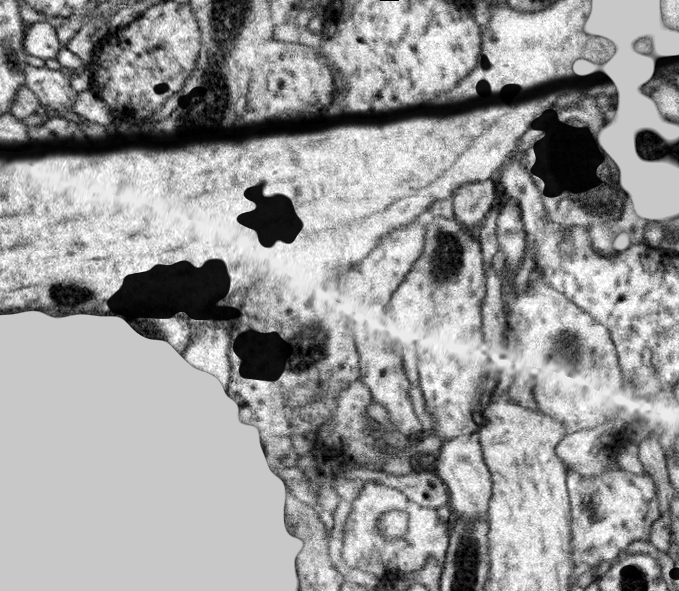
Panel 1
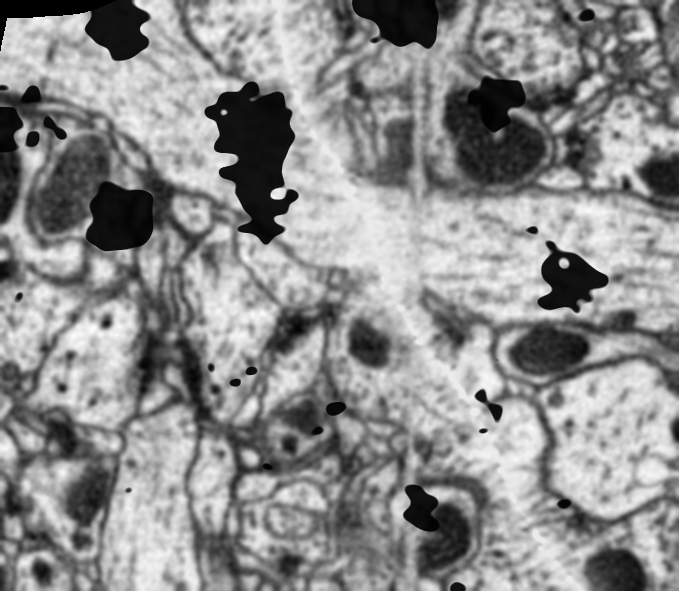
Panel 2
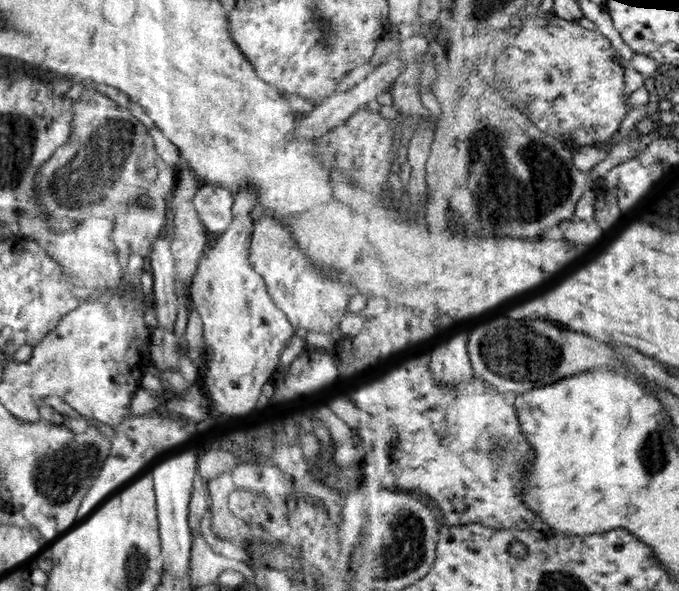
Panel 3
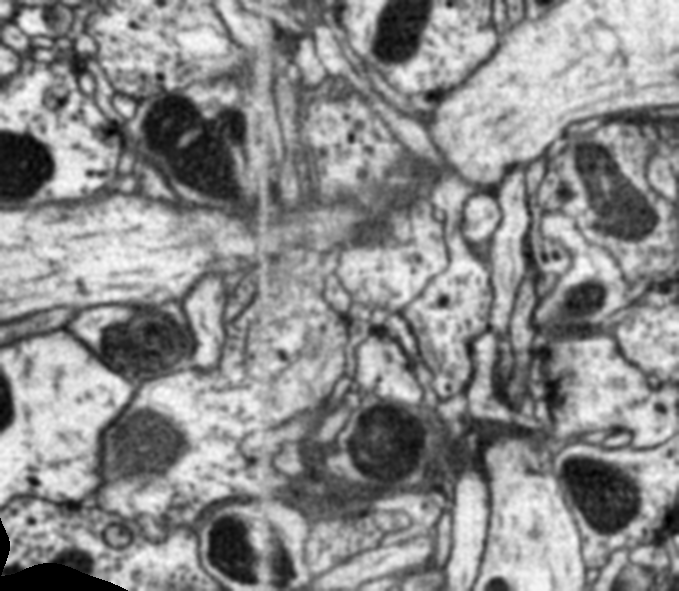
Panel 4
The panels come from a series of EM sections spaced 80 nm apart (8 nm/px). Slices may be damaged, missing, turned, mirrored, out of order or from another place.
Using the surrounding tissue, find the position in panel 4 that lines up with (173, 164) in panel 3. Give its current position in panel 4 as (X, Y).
(528, 182)

